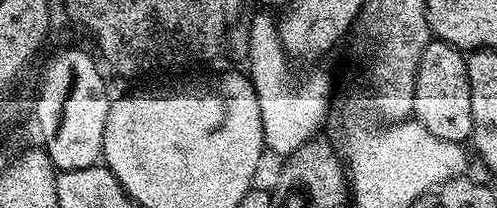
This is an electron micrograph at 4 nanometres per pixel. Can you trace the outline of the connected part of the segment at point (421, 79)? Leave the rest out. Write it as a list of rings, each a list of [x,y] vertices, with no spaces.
[[[434,39],[420,57],[420,69],[416,73],[416,97],[413,118],[428,133],[444,141],[465,144],[474,134],[472,125],[472,89],[468,81],[466,55],[443,39]]]

